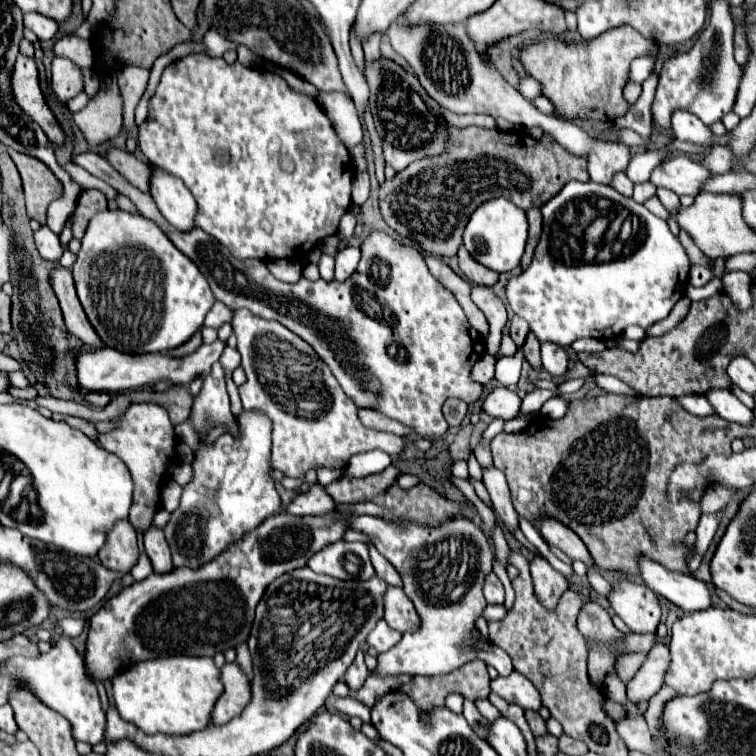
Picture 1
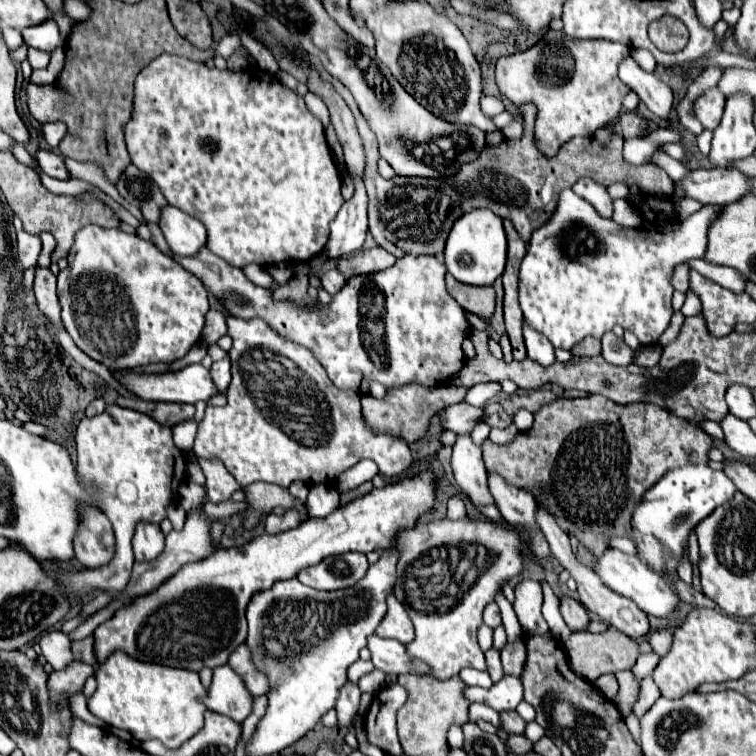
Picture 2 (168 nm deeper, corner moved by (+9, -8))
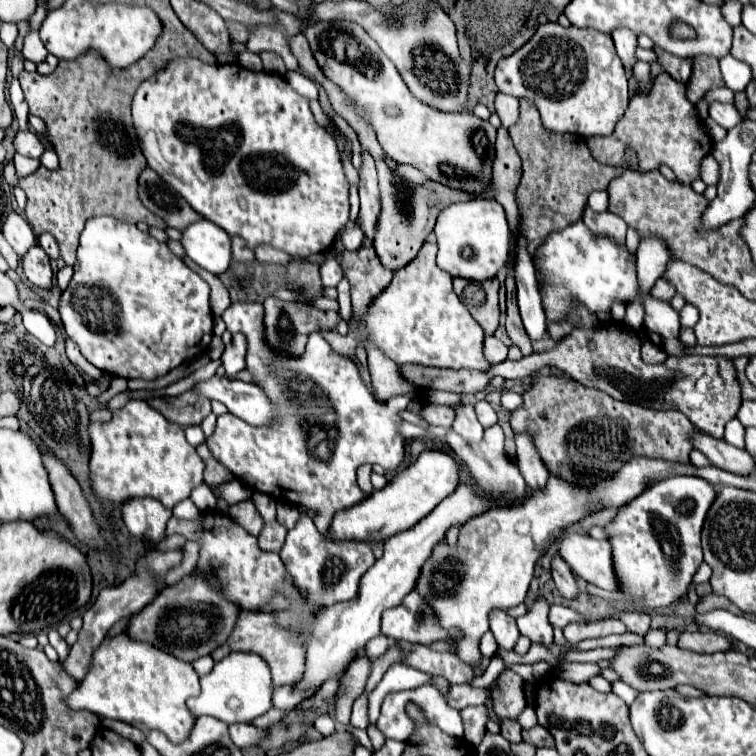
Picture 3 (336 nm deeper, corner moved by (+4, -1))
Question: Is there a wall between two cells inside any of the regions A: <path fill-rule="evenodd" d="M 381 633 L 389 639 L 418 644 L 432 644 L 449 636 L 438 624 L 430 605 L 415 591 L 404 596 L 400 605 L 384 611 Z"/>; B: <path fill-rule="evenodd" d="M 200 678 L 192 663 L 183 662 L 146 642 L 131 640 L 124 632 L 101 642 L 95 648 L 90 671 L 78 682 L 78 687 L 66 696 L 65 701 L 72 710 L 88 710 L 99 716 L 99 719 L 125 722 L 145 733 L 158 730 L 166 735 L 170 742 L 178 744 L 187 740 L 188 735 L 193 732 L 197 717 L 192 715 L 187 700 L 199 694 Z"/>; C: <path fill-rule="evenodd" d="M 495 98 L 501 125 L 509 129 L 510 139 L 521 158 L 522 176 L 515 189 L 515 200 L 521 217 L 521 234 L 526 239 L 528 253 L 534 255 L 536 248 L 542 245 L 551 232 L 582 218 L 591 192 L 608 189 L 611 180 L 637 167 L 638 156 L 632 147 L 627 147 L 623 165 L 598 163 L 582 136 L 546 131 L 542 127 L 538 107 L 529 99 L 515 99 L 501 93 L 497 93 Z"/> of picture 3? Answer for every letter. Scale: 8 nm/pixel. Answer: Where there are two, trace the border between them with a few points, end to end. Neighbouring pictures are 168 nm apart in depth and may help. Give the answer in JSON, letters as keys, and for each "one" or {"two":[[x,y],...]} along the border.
{"A":"one","B":"one","C":{"two":[[519,99],[518,118],[508,128]]}}

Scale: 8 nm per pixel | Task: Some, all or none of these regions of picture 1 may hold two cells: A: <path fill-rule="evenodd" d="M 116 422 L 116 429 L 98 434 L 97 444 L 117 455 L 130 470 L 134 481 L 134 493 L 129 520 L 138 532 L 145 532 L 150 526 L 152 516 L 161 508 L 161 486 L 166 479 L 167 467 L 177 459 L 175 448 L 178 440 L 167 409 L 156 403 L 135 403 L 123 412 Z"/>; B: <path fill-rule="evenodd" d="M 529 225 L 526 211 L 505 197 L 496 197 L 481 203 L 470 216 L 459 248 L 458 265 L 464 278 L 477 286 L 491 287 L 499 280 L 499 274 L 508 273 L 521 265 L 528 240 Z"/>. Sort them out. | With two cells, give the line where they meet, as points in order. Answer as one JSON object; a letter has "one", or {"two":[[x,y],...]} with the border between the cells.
{"A":"one","B":{"two":[[463,244],[472,257],[499,273]]}}

